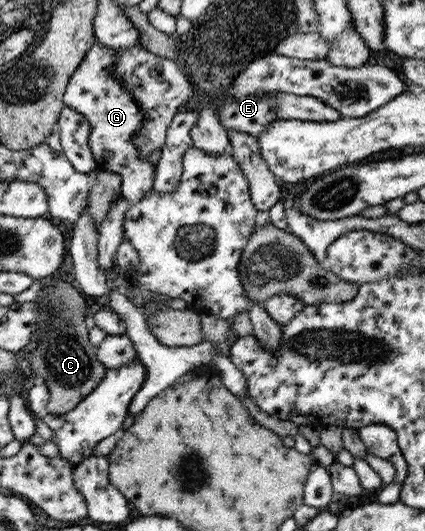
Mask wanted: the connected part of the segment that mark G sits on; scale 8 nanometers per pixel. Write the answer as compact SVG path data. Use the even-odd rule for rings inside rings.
M96 40L92 50L88 50L83 63L72 74L71 81L67 83L64 103L68 104L68 107L71 107L74 111L85 115L91 122L90 146L98 167L116 173L121 177L121 196L130 202L140 201L150 190L154 189L155 163L158 156L153 153L149 157L143 157L139 155L139 148L135 146L135 135L139 133L139 129L143 126L144 116L139 104L135 102L129 91L123 88L119 76L115 75L114 53L116 53L115 49L110 49Z

